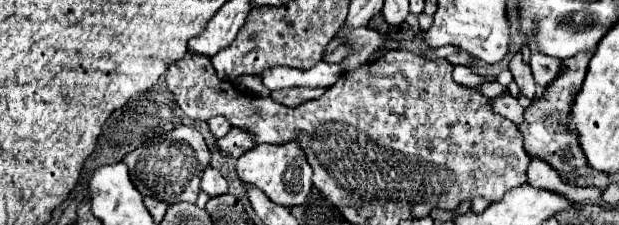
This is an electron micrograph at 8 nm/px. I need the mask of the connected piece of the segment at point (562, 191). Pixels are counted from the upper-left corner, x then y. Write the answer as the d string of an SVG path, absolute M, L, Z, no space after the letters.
M531 157L531 163L527 167L527 185L559 193L559 195L567 197L569 201L585 201L585 199L599 199L601 197L601 191L591 193L589 187L579 189L579 187L571 187L571 185L563 183L559 173L551 165L547 165L547 161L543 161L539 157Z

